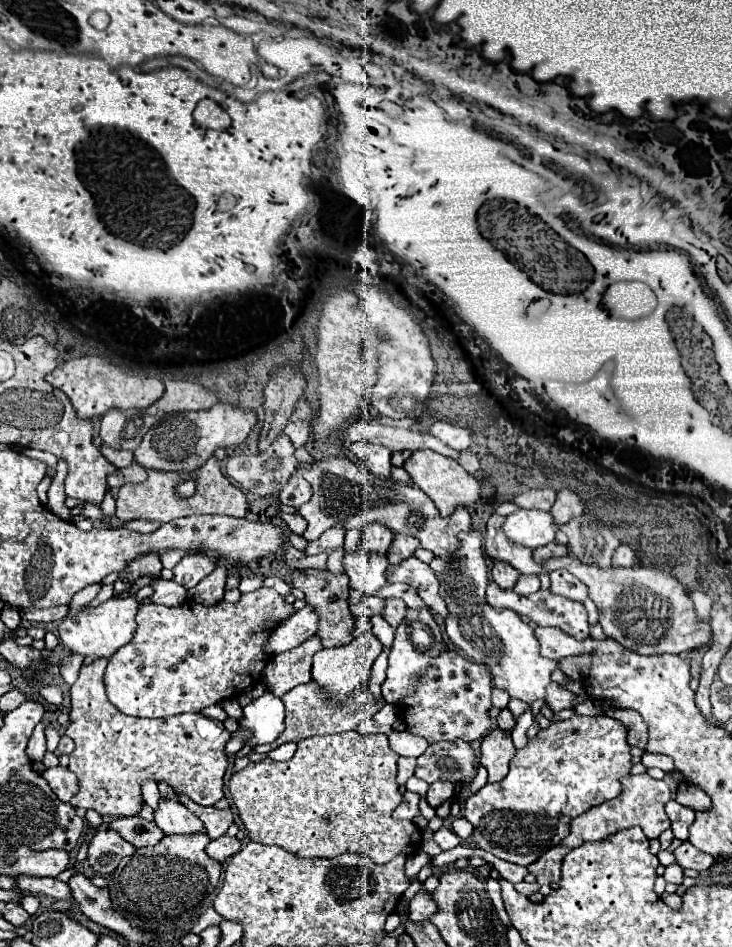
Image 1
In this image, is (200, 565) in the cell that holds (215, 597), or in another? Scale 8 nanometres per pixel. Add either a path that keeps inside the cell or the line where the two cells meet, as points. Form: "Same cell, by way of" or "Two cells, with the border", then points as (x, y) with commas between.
Two cells, with the border (187, 591), (190, 588), (195, 588), (204, 578), (206, 578), (206, 576), (208, 576), (208, 574), (211, 574), (216, 569), (217, 563)

